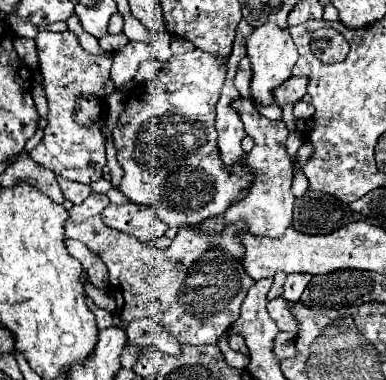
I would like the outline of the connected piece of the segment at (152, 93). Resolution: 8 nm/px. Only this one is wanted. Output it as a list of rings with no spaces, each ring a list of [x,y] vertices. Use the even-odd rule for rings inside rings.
[[[194,48],[190,50],[188,54],[174,54],[160,70],[158,78],[154,82],[146,82],[146,84],[140,84],[134,88],[134,92],[126,98],[126,104],[124,104],[124,112],[120,114],[114,130],[112,130],[112,136],[114,136],[114,146],[116,146],[116,154],[118,154],[118,164],[122,166],[124,170],[124,176],[122,176],[122,182],[118,186],[118,190],[134,204],[144,204],[148,208],[154,208],[158,210],[160,206],[166,206],[168,212],[166,216],[162,218],[168,226],[184,226],[184,224],[200,224],[204,222],[206,218],[212,218],[212,216],[218,216],[222,214],[224,210],[228,210],[236,196],[240,196],[240,192],[244,188],[250,186],[252,182],[252,172],[248,172],[246,166],[236,166],[234,172],[226,172],[224,166],[222,166],[222,160],[220,160],[220,152],[218,152],[218,146],[216,146],[216,128],[214,128],[214,118],[216,118],[216,104],[218,104],[218,98],[220,98],[220,90],[222,90],[222,84],[226,80],[226,68],[228,66],[228,56],[226,60],[220,58],[220,56],[214,56],[212,52],[204,52],[200,48]]]

